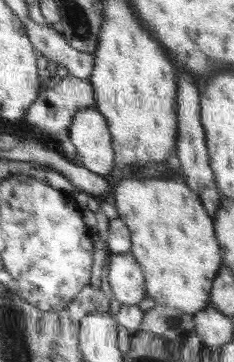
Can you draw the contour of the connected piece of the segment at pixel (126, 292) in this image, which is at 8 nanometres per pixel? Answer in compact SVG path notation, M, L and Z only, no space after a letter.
M129 252L110 254L108 281L114 298L122 305L137 305L146 297L141 265Z

